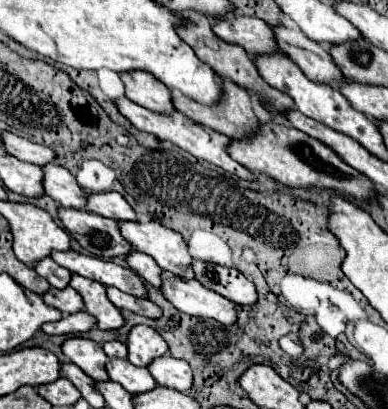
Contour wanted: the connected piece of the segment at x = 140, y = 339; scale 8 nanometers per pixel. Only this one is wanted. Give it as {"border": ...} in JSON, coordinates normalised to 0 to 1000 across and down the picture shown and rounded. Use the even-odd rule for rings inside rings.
{"border":[[[343,797],[327,822],[327,880],[348,895],[379,895],[394,875],[430,866],[430,836],[384,797]]]}

